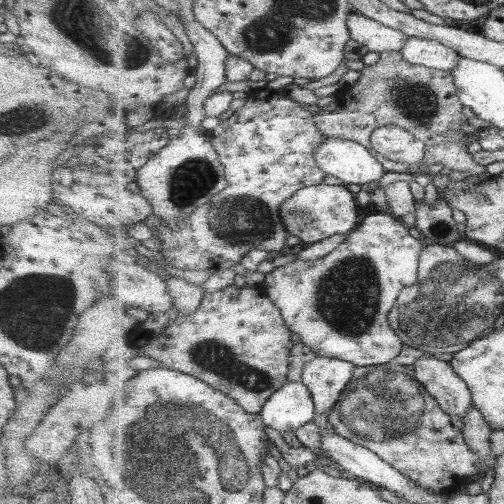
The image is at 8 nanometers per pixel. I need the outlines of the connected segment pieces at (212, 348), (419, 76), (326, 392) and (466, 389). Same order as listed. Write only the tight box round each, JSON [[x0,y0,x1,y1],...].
[[117,285,298,414],[315,51,489,179],[302,356,355,414],[413,353,474,420]]

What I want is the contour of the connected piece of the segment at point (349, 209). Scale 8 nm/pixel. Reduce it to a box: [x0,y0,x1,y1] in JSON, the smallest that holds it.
[280,182,362,245]

